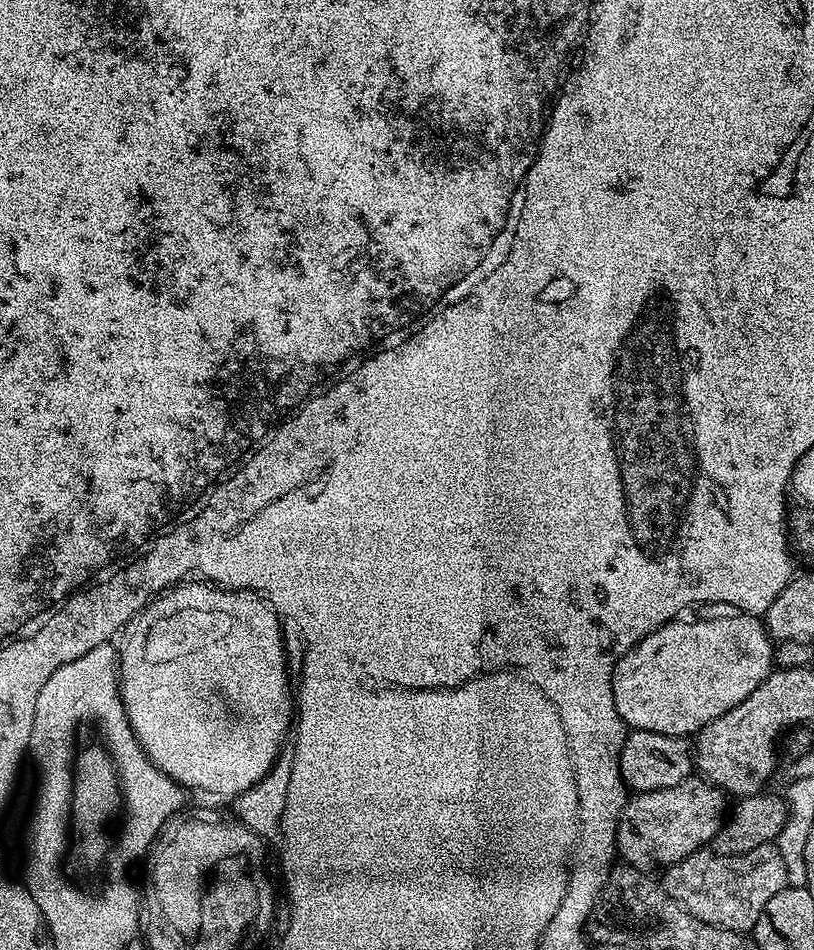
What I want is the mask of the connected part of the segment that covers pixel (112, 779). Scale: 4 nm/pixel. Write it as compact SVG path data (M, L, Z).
M103 747L79 749L75 757L74 779L72 781L72 807L70 809L70 824L74 829L74 840L80 843L84 856L92 860L104 848L103 828L108 819L117 815L122 804L120 782L116 779L116 769Z

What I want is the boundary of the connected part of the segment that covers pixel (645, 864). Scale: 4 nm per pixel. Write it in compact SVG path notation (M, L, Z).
M689 778L666 790L633 795L622 810L616 827L616 850L623 863L641 870L666 869L690 854L711 845L724 826L726 796L715 784L703 778Z

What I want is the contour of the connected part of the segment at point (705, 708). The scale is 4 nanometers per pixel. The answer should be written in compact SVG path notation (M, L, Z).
M728 614L732 616L716 616L713 620L684 620L677 618L669 623L663 624L661 628L656 628L650 634L646 634L641 640L636 641L636 645L619 660L612 671L612 697L616 714L624 719L625 725L632 730L650 730L654 734L666 734L667 736L691 737L699 733L701 728L705 728L714 718L722 718L726 710L734 710L738 702L746 702L758 686L774 670L774 640L770 637L765 628L765 621L756 614Z

